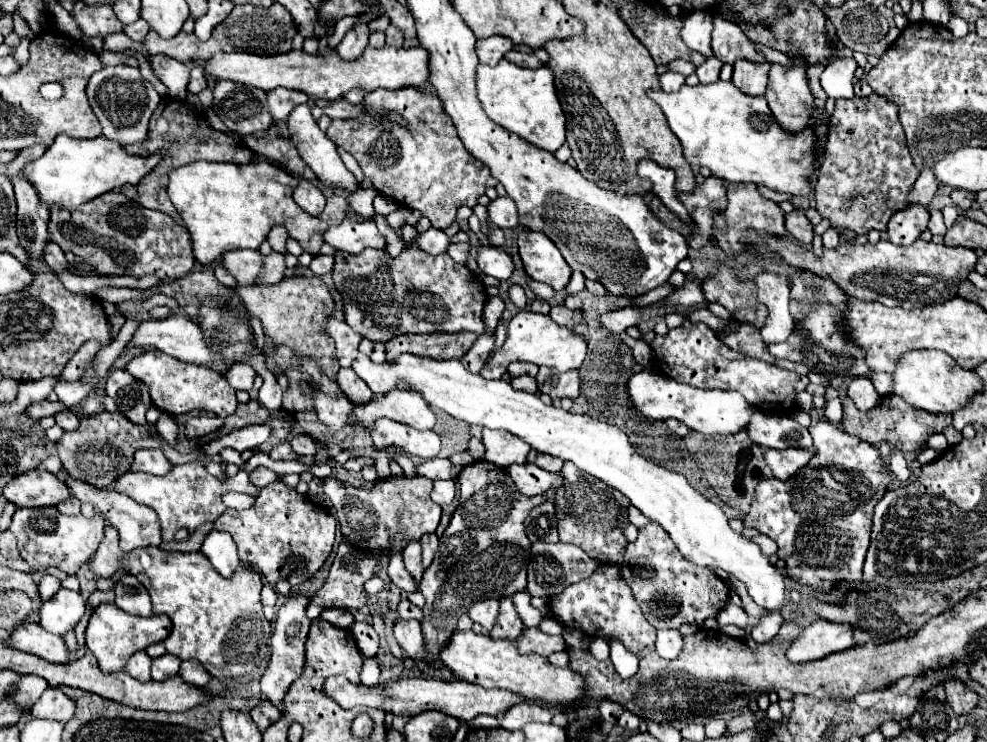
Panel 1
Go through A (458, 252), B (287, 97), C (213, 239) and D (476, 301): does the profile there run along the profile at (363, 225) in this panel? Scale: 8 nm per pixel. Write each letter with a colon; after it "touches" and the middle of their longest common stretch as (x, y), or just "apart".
A: apart
B: apart
C: touches (344, 218)
D: touches (361, 251)

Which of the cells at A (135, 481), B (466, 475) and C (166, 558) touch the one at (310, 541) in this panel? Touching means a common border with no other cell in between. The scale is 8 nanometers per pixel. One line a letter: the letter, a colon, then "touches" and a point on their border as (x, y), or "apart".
A: touches (220, 515)
B: apart
C: touches (255, 569)

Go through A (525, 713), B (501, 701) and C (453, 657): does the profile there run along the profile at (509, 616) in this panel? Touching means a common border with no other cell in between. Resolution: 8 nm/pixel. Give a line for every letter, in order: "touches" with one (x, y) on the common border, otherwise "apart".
A: apart
B: apart
C: touches (500, 638)

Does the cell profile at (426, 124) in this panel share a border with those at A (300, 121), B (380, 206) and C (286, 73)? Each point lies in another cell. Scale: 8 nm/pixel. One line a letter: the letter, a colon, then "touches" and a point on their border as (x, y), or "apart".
A: touches (331, 139)
B: touches (390, 197)
C: touches (394, 89)

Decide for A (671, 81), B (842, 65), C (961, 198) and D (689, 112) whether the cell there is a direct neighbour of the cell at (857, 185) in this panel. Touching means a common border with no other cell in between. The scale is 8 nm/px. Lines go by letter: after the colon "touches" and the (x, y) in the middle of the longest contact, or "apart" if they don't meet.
A: apart
B: touches (844, 98)
C: apart
D: touches (814, 181)

